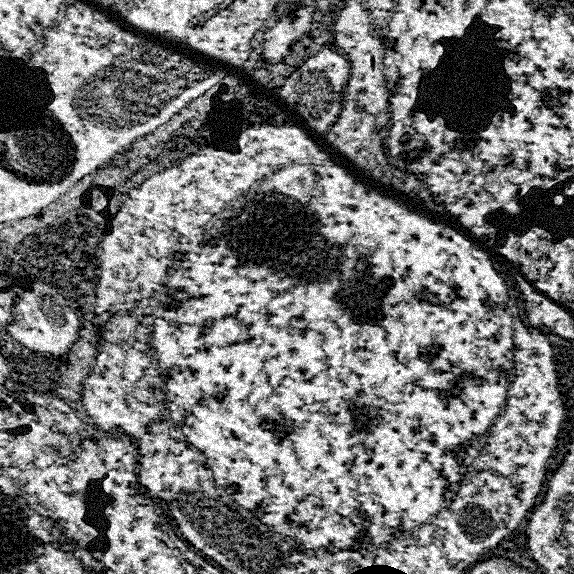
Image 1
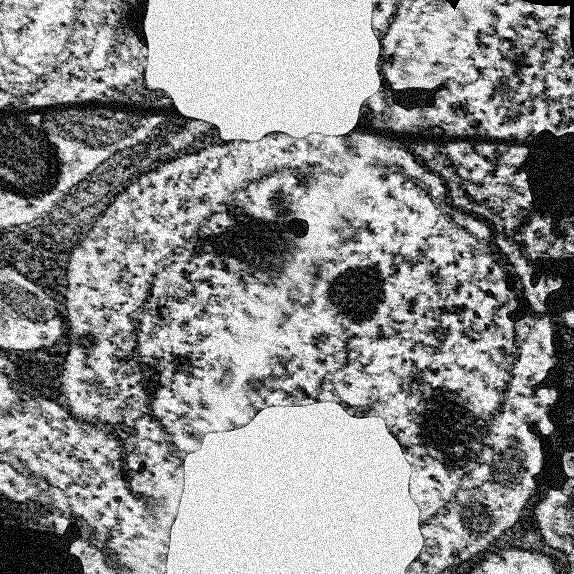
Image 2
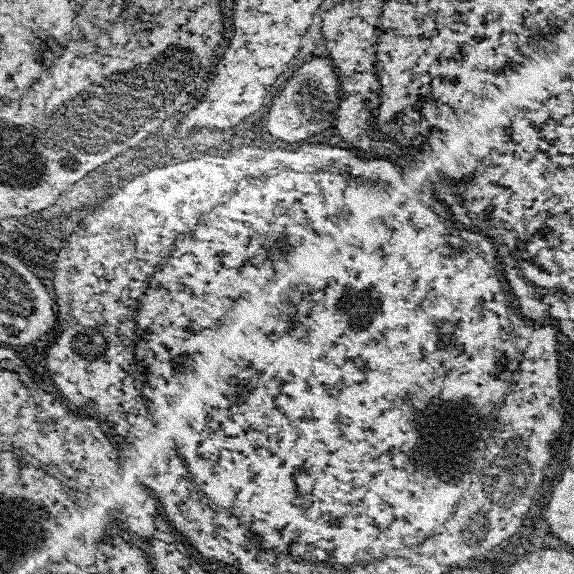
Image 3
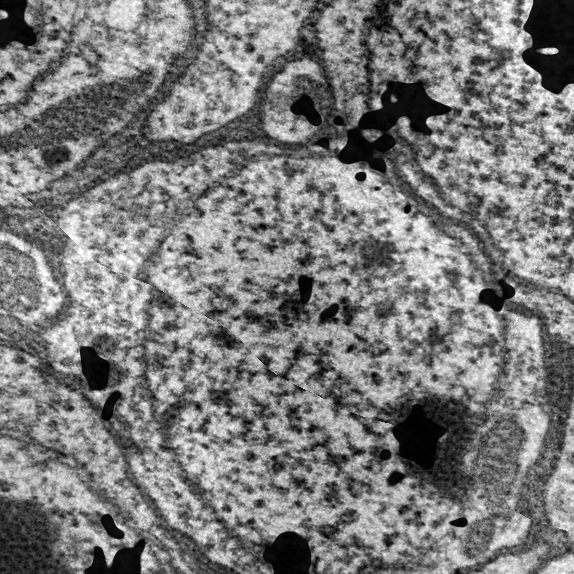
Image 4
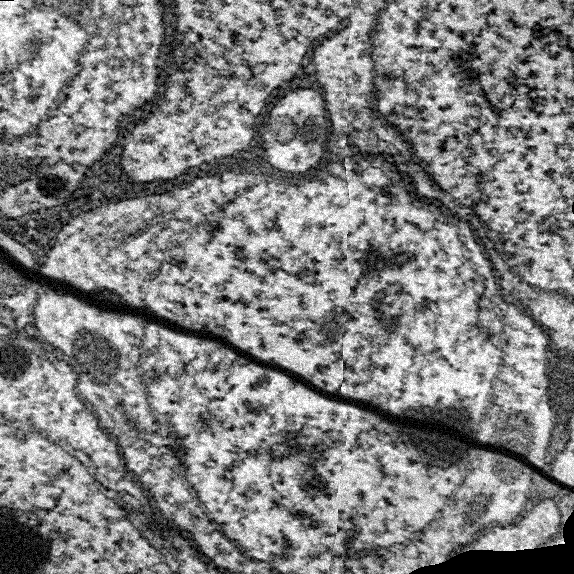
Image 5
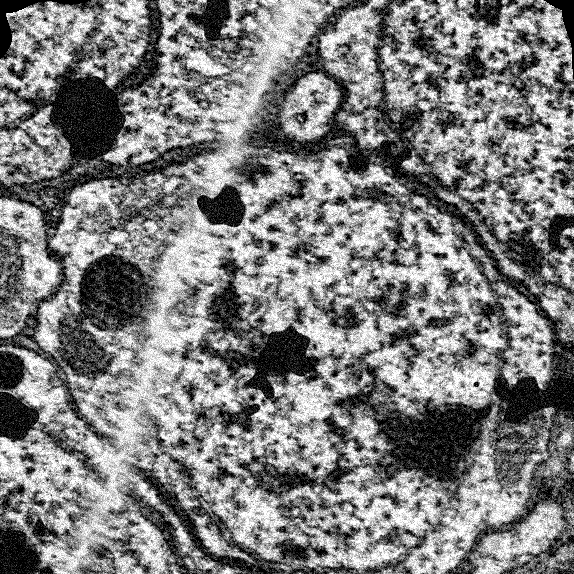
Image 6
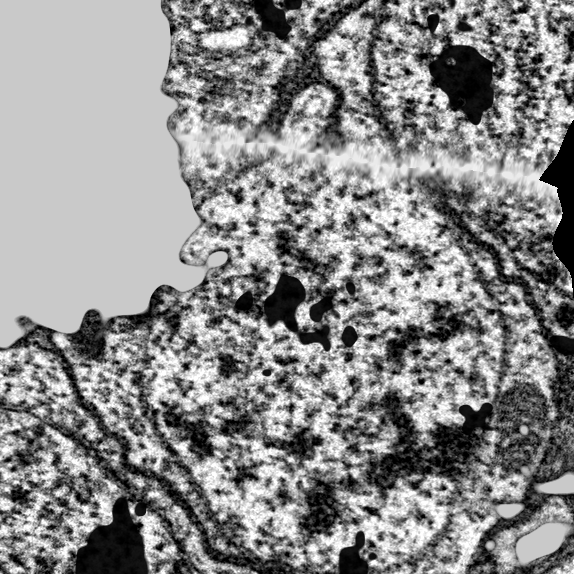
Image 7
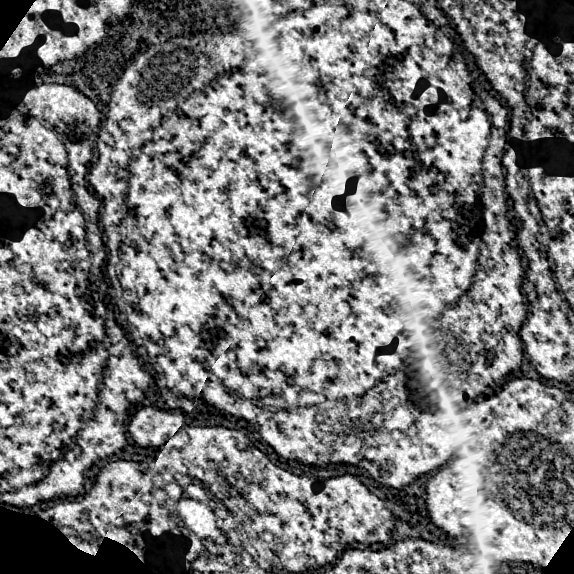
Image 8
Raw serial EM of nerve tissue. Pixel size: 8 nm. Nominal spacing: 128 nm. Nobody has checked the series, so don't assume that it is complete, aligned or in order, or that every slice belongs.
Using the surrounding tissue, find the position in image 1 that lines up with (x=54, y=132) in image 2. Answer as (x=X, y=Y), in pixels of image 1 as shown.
(x=65, y=122)

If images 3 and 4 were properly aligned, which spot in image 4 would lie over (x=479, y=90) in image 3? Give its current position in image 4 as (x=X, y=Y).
(x=475, y=81)

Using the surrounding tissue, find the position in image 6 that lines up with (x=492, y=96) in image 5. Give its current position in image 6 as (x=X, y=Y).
(x=495, y=98)

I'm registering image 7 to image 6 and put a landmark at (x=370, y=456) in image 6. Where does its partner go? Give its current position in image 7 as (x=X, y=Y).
(x=375, y=462)

